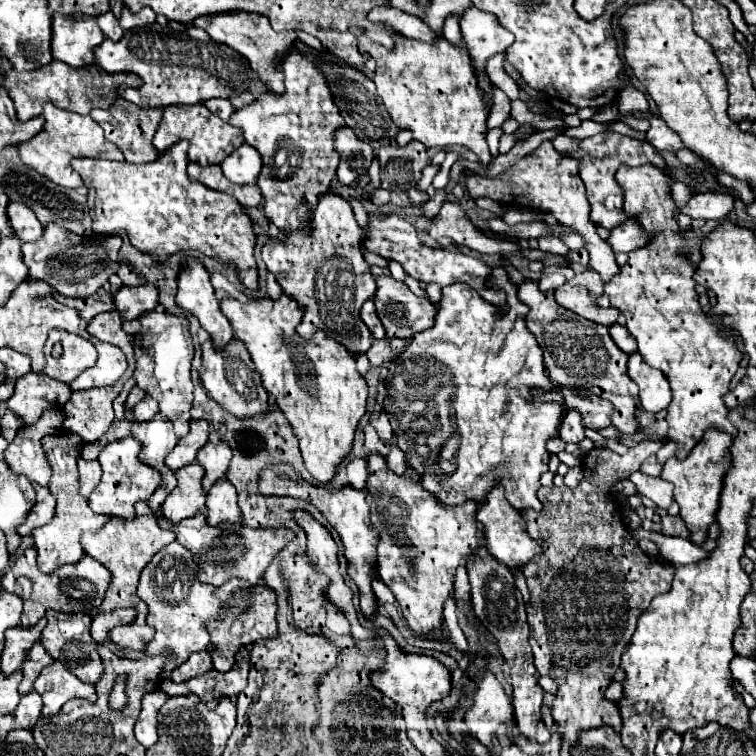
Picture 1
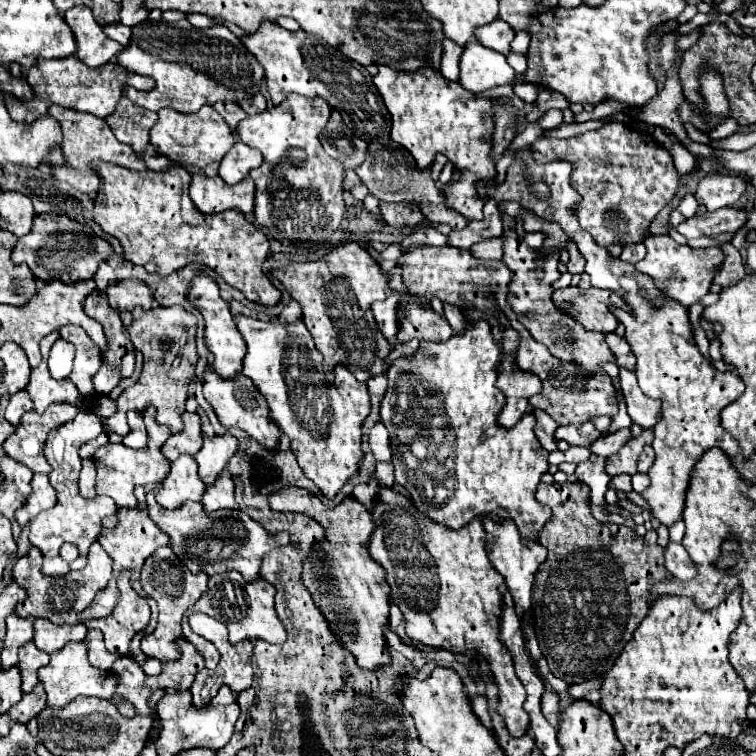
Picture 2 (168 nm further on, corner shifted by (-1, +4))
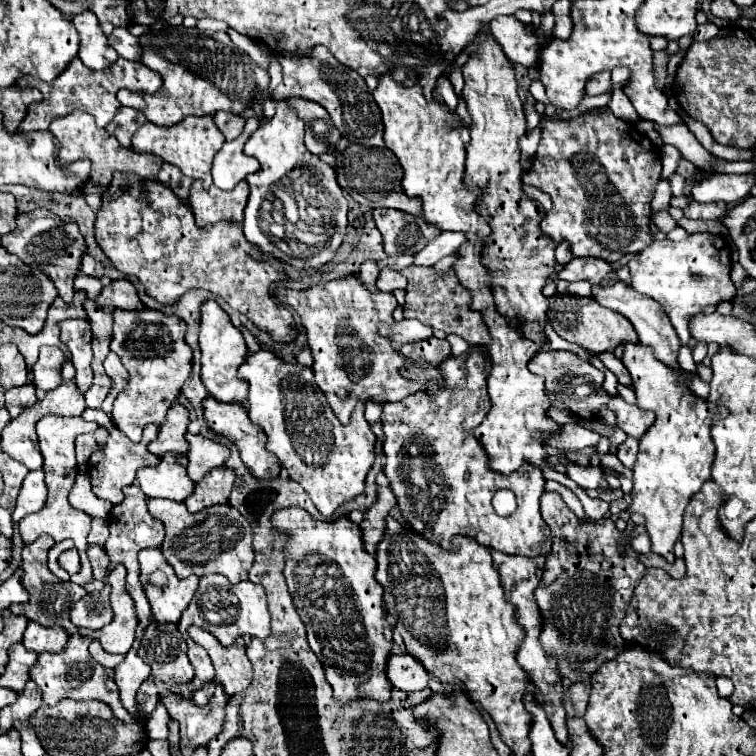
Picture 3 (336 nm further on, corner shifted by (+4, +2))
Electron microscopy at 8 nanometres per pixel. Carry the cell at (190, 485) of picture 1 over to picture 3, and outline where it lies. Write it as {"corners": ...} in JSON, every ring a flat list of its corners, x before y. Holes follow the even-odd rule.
{"corners":[[168,453,160,465,140,469,136,479,146,497,184,501,194,491,194,481,186,471,186,455,180,453]]}

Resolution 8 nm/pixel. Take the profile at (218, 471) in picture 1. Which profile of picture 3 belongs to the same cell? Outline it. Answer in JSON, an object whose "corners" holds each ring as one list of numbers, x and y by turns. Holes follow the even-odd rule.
{"corners":[[186,433,186,439,190,443,190,453,188,453,188,475,194,483,202,481,206,473,214,467,222,467,224,461,230,455,230,449,222,443,210,441,202,435,192,435]]}

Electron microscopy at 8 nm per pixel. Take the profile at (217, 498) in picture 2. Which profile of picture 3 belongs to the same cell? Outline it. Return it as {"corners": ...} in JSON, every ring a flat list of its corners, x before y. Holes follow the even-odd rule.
{"corners":[[226,467,212,469,200,483,196,483,194,493,184,501,192,513,198,513,212,505,224,505,230,497,234,485,234,471]]}

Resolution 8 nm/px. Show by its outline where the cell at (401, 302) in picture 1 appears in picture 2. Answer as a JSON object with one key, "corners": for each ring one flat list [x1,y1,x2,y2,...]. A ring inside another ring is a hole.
{"corners":[[411,293,401,295,405,299,403,307,399,309,399,343,409,343,411,339,419,341,443,341,453,335,447,319,439,317,431,307,419,307]]}

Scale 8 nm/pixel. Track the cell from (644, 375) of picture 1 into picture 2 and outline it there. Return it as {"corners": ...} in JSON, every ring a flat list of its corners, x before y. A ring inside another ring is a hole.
{"corners":[[619,371,619,387,623,391,627,415,631,417,631,421,641,425,643,429,653,429,655,423,659,423,659,401,643,395,633,371]]}

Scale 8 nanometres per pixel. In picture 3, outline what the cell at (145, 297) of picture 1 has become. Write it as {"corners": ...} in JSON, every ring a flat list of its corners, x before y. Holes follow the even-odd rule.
{"corners":[[128,279,112,281,108,287,104,287,100,291,96,301,108,313,112,313,114,309,140,309,142,307,140,297,136,293,136,287]]}

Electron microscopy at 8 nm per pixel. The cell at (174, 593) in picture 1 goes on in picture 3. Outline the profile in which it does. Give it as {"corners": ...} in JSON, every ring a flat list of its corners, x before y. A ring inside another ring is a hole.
{"corners":[[142,549,138,553,138,561,140,561,140,583,150,599,150,607,154,613,154,621,156,625,162,623,178,623,182,611,188,607,188,603,192,601,196,589,198,589,198,577,188,577,188,579,178,579,172,565,162,557,162,553,158,549]]}

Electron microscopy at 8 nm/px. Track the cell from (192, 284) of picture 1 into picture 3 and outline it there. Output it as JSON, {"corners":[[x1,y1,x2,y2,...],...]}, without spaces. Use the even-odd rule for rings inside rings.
{"corners":[[208,299,202,303,202,323,200,323,200,349,202,349,202,383,208,393,224,403,244,403,246,401,246,383,238,379,238,365,246,357,246,343,242,333,232,325,226,311,214,301]]}

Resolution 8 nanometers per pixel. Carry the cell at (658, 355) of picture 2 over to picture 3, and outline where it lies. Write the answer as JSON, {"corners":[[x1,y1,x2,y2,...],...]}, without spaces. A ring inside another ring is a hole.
{"corners":[[626,343,622,363,632,375,636,393,636,405,656,415,654,425,640,439,640,453,634,465,634,489,630,493,630,511,646,517,646,531,652,539,652,551,666,557,670,563,674,557,674,543,682,531,682,515,694,493,702,483,710,479,710,467,714,461,714,441,710,437,712,417,722,413,718,401,696,397,688,387,694,379,692,373,672,369,654,357,654,351,642,343]]}

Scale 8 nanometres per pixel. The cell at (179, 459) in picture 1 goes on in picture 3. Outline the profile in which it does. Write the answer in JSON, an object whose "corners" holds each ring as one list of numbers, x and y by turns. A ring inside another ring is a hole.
{"corners":[[172,405,168,409,166,421,162,423,156,441,150,443,150,451,156,455,166,453,180,453,186,455,190,451,190,443,186,441,186,427,188,427,188,411,182,405]]}

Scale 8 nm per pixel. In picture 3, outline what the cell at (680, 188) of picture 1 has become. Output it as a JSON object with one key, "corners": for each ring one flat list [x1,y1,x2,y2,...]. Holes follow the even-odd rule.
{"corners":[[667,210,653,212,652,219,659,230,666,234,678,226,676,221,669,215]]}

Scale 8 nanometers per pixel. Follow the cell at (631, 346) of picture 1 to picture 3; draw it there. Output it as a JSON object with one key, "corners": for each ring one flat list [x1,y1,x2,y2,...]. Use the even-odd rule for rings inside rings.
{"corners":[[604,351,604,353,598,353,596,357,604,363,604,367,606,367,606,369,610,369,610,371,618,377,618,383,622,383,622,385,630,387,630,373,628,373,628,369,622,365,622,361,620,361,614,353]]}

